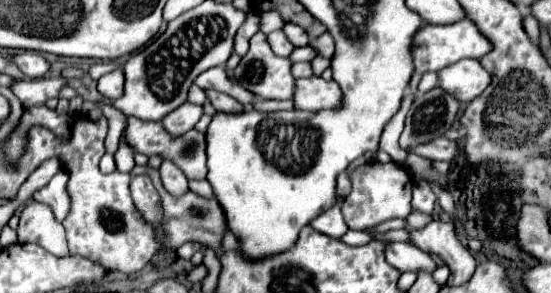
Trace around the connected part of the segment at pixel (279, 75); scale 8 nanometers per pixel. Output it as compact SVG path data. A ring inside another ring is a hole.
M258 31L252 39L250 39L250 49L248 53L242 57L240 65L234 69L234 79L248 91L252 91L254 95L258 95L260 99L292 99L294 95L294 77L292 77L292 61L274 55L274 51L270 49L268 37Z

